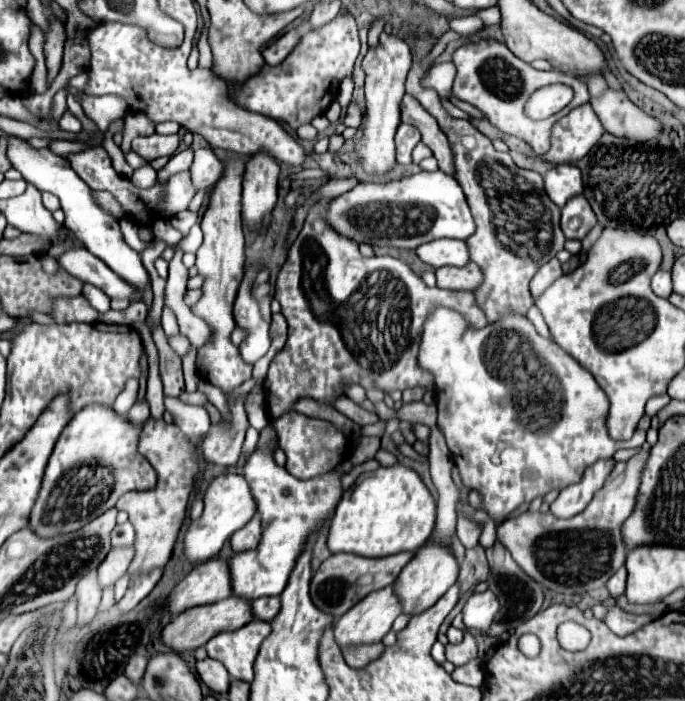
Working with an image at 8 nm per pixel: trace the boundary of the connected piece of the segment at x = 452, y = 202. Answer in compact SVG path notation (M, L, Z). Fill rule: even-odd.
M420 171L388 183L358 183L352 191L328 203L326 221L342 237L356 243L398 249L416 249L440 237L468 239L476 229L458 181L440 171Z

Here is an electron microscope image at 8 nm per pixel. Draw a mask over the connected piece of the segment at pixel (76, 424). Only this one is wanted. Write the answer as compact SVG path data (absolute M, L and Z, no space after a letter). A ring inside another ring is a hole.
M88 405L76 413L68 423L68 429L64 429L56 441L28 527L34 533L40 533L40 537L74 533L114 507L120 495L152 489L156 485L156 473L136 451L140 427L142 425L128 423L126 417L116 415L104 405Z

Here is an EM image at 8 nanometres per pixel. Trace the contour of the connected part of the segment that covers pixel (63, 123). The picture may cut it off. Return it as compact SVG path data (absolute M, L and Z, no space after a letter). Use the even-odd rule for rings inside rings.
M68 110L62 115L58 124L64 131L79 133L82 130L81 122Z

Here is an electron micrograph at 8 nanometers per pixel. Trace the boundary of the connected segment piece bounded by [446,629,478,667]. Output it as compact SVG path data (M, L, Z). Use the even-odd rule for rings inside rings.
M464 629L464 641L458 645L446 645L446 659L450 663L464 665L472 659L478 657L478 645L476 645L476 637L472 633L468 633L468 629Z

